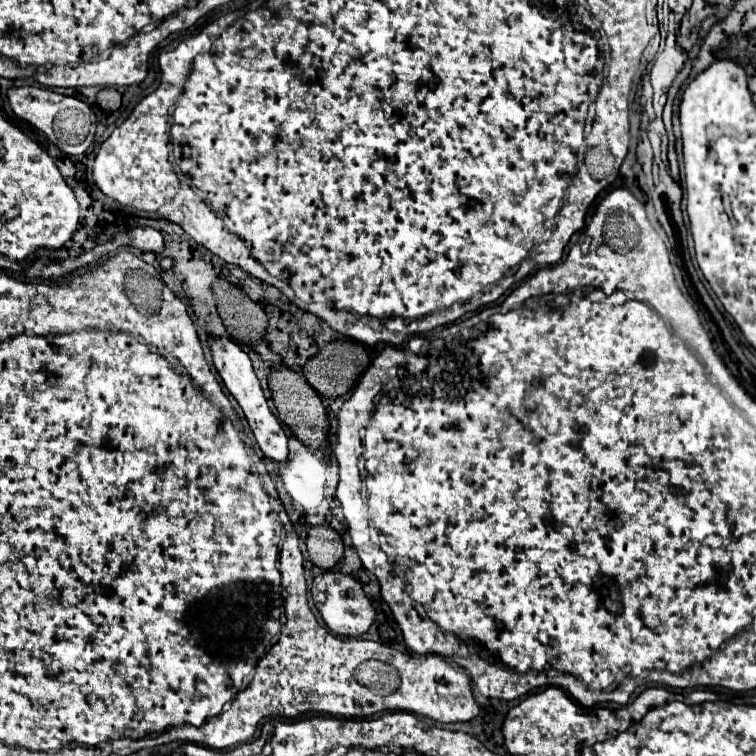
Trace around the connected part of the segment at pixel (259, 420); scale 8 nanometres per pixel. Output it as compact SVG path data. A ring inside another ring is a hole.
M214 339L210 349L212 349L214 367L216 367L218 375L222 377L226 389L232 393L232 397L242 407L242 411L248 419L248 425L250 425L264 457L268 457L272 461L278 461L278 463L286 463L288 461L288 437L286 437L280 421L274 417L274 413L268 407L268 401L266 401L266 397L262 393L262 387L260 387L260 381L258 381L258 377L252 369L250 357L232 339Z

